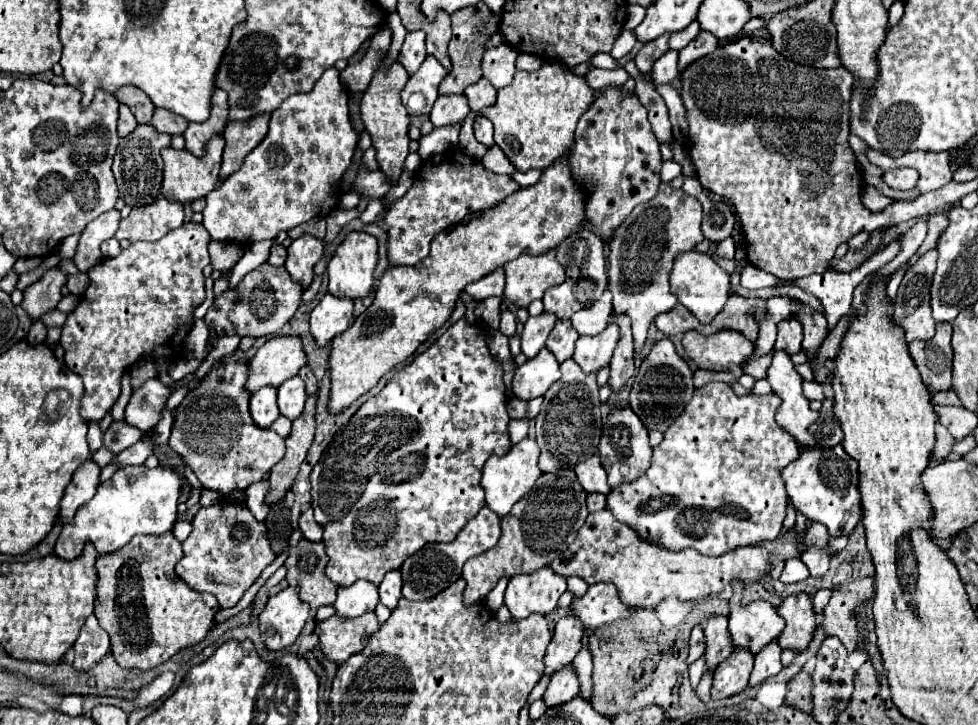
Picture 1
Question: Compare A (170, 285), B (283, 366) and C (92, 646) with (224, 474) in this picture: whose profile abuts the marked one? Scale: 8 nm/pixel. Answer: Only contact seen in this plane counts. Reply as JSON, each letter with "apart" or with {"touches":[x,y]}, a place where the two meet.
{"A":"apart","B":{"touches":[247,378]},"C":"apart"}

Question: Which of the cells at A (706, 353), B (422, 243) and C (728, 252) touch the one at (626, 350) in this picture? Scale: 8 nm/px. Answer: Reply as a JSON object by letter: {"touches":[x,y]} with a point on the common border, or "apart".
{"A":"apart","B":"apart","C":"apart"}

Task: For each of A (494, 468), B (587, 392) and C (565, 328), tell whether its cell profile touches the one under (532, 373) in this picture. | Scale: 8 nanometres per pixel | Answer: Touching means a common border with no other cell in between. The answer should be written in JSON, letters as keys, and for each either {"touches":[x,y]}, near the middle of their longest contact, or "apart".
{"A":"apart","B":{"touches":[555,381]},"C":{"touches":[553,354]}}

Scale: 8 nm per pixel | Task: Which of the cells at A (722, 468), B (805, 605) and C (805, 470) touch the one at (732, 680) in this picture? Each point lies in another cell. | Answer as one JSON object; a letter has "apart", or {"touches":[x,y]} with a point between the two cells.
{"A":"apart","B":"apart","C":"apart"}

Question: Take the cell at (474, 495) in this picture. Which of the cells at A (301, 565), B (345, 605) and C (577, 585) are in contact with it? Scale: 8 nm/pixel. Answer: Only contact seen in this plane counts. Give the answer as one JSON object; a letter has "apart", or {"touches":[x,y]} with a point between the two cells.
{"A":{"touches":[326,564]},"B":{"touches":[358,580]},"C":"apart"}

